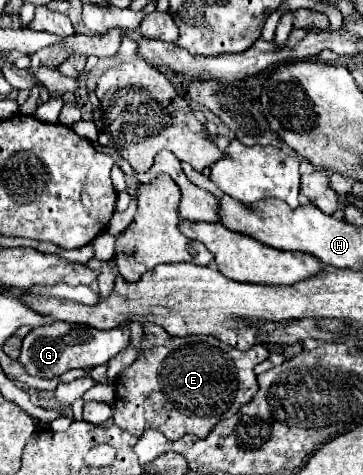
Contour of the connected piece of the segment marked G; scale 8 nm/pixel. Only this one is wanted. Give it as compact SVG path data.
M52 322L30 330L30 334L22 342L18 362L30 376L56 378L72 368L94 368L106 364L110 358L120 354L128 344L130 344L130 332L126 328L96 330L82 324Z

